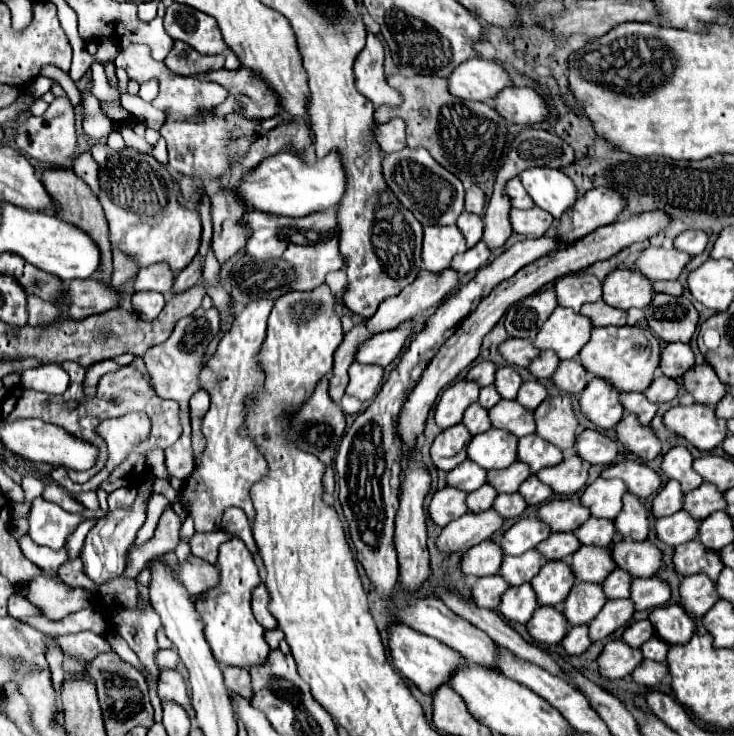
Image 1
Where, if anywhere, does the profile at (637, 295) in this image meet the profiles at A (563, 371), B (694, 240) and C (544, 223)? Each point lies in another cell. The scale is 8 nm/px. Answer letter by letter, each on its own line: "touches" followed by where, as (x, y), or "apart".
A: apart
B: apart
C: apart

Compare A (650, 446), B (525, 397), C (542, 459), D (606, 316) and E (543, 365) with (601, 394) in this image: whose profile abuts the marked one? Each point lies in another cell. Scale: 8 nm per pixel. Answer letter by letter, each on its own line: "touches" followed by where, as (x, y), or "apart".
A: touches (620, 419)
B: apart
C: apart
D: apart
E: apart

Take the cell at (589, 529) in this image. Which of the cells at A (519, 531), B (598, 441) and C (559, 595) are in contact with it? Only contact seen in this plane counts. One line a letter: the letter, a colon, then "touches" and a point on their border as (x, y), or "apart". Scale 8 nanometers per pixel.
A: apart
B: apart
C: apart

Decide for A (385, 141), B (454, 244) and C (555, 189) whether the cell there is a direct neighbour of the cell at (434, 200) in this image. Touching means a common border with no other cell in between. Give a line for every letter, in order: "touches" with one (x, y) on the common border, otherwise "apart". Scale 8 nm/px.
A: touches (395, 152)
B: touches (439, 225)
C: apart

